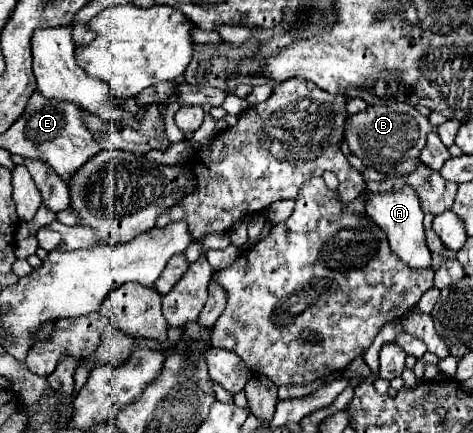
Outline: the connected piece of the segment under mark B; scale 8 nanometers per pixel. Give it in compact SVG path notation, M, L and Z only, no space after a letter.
M392 103L392 105L370 105L364 111L348 117L344 139L350 151L366 165L380 173L408 175L418 167L420 151L426 145L426 135L434 131L434 125L422 117L414 105Z

